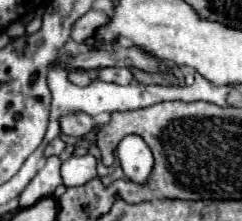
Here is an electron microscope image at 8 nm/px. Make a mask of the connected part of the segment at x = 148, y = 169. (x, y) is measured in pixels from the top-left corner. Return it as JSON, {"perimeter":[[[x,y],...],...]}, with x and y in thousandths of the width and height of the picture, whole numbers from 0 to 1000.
{"perimeter":[[[517,615],[483,661],[483,706],[533,814],[607,833],[632,778],[632,697],[583,615]]]}

